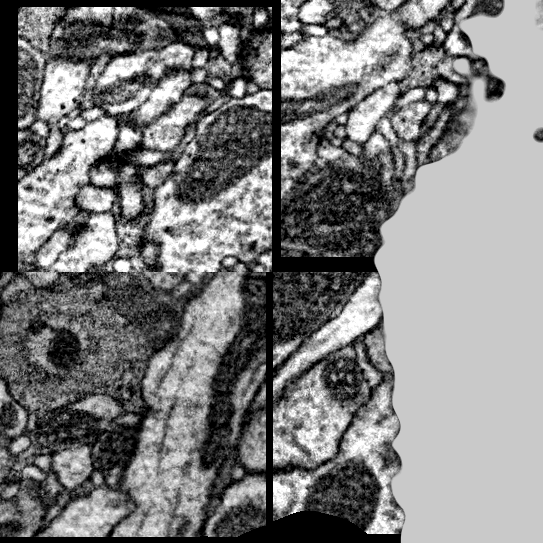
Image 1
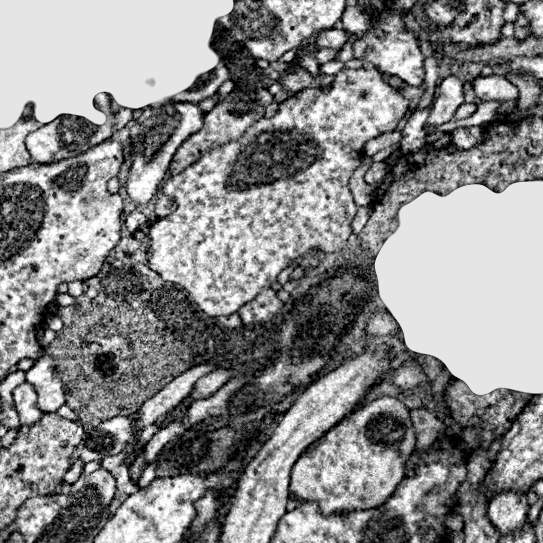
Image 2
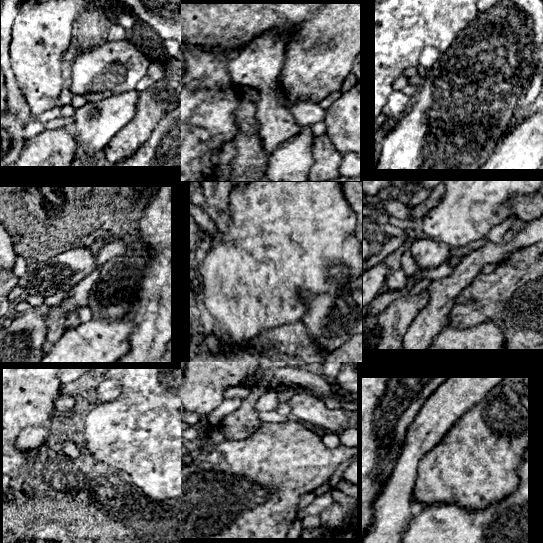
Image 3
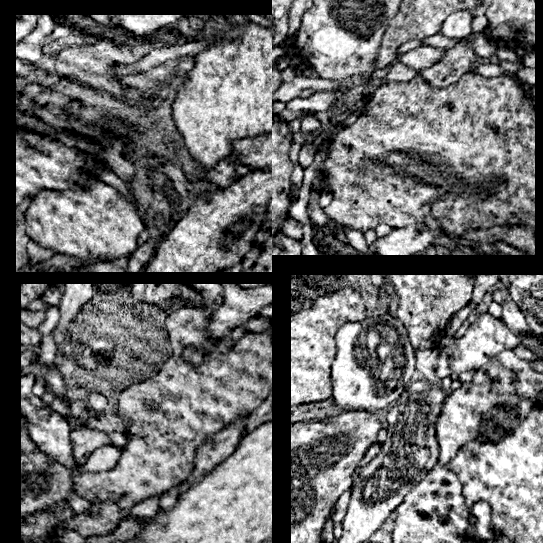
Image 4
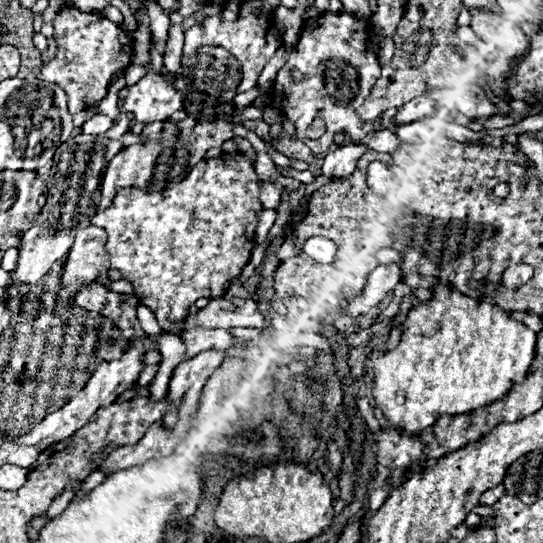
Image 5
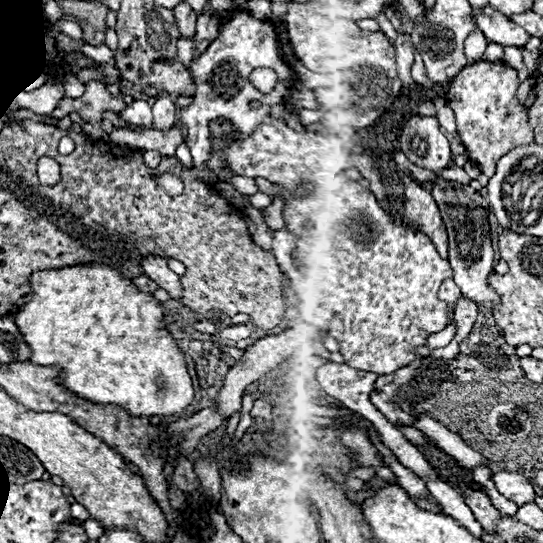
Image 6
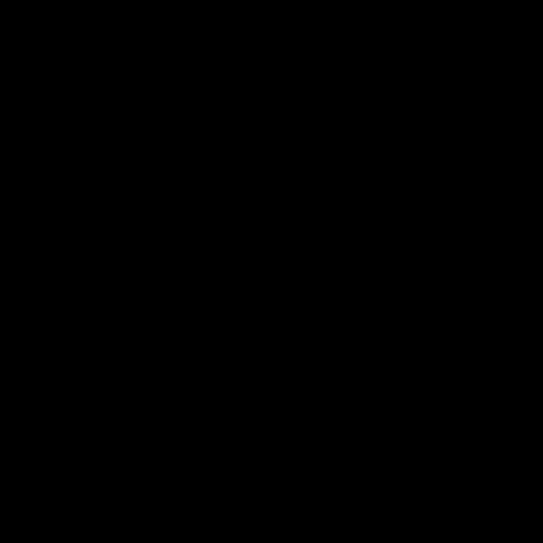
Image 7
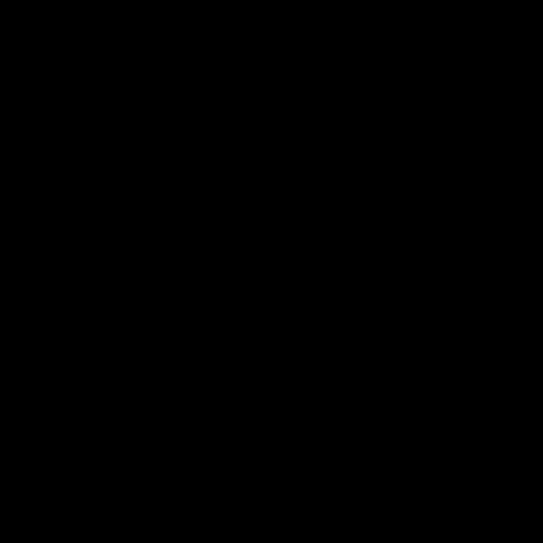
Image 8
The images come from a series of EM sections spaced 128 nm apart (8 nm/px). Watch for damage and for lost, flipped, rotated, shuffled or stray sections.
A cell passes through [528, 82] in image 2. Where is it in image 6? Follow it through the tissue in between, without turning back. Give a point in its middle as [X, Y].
[96, 100]

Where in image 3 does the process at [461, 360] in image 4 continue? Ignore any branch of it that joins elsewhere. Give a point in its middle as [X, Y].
[116, 67]

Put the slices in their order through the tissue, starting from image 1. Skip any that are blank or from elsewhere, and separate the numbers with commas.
1, 3, 2, 6, 5, 4

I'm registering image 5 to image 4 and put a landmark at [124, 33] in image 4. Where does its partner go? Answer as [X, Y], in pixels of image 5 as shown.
[337, 311]

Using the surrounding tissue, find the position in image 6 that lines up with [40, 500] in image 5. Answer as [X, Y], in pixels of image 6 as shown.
[492, 534]

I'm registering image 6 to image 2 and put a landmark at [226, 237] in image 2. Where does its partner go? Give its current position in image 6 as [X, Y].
[389, 309]

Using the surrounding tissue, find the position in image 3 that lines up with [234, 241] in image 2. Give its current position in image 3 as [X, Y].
[177, 429]

